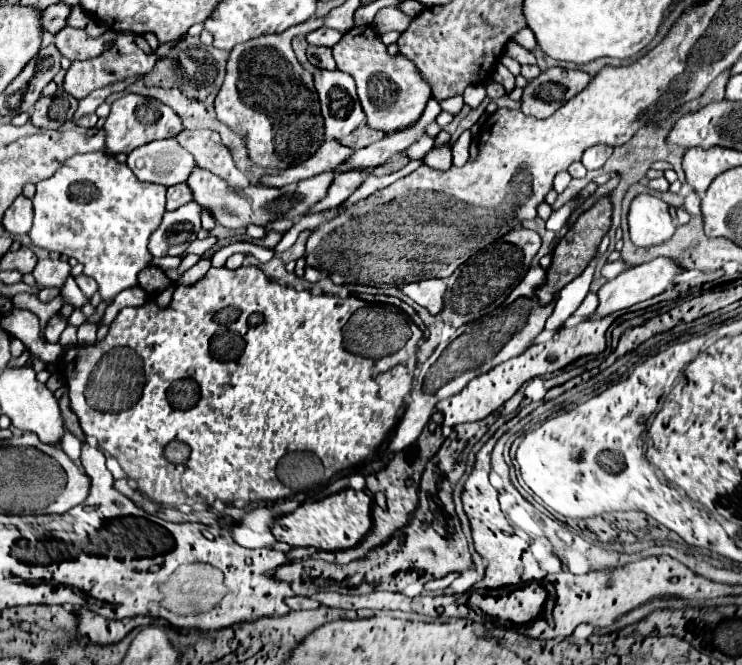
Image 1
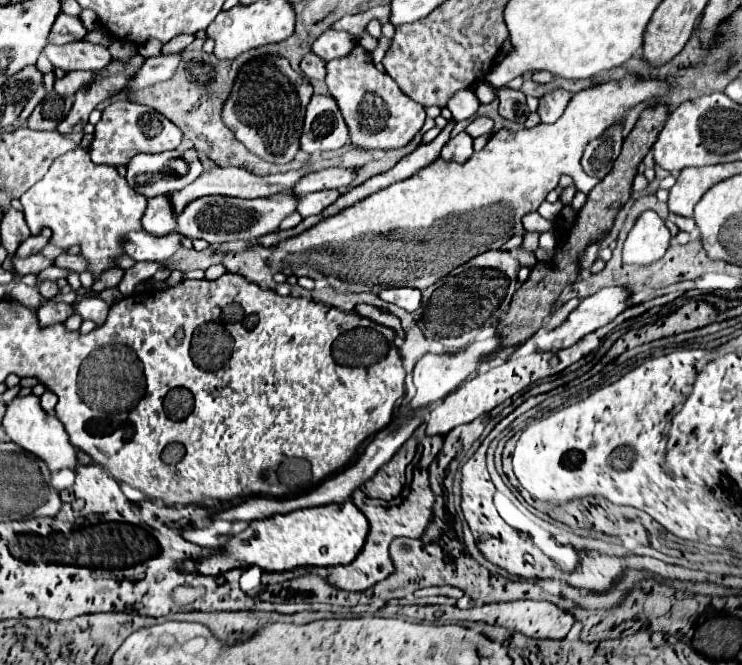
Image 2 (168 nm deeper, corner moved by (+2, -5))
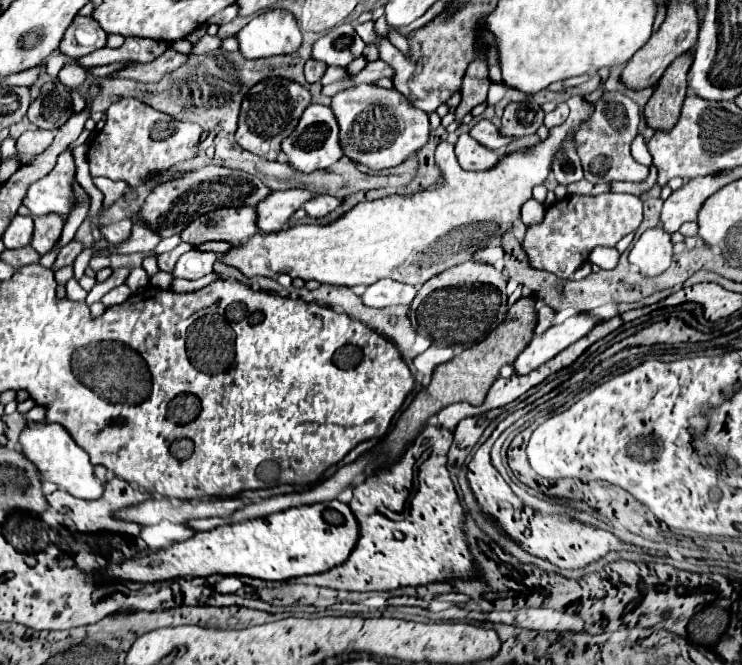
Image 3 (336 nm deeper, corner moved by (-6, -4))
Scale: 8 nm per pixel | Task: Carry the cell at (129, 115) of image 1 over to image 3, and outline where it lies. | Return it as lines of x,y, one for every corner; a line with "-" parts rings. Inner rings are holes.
124,98
114,102
106,110
106,124
92,140
88,150
88,164
92,176
104,176
110,180
124,180
130,188
138,188
148,178
172,168
178,162
198,156
200,126
194,122
180,122
172,116
158,112
136,98

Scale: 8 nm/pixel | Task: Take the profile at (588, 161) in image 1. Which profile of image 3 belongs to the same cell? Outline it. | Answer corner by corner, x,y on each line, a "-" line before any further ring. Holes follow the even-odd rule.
604,92
594,102
592,118
580,124
580,130
576,130
574,134
574,146
582,162
584,178
588,182
592,184
614,180
640,182
648,176
648,166
638,164
630,154
630,144
638,134
638,122
640,122
640,108
622,92

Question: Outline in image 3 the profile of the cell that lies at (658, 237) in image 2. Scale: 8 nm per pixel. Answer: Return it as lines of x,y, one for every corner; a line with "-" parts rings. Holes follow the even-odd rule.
662,228
646,230
634,242
628,260
630,260
630,264
636,264
640,268
642,276
662,274
672,262
670,234
666,234

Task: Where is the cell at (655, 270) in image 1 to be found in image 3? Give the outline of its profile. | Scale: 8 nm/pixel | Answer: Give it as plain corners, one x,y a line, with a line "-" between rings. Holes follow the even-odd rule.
574,314
568,320
564,320
562,324
550,326
544,334
534,336
528,342
528,346
522,350
522,354
514,360
514,364
512,364
514,374
518,374
518,376
530,374
538,366
542,366
544,362
554,358
558,352
562,352
564,348
568,348
570,344
580,340
584,334
588,334
588,330
592,330
596,324
598,322
592,316

